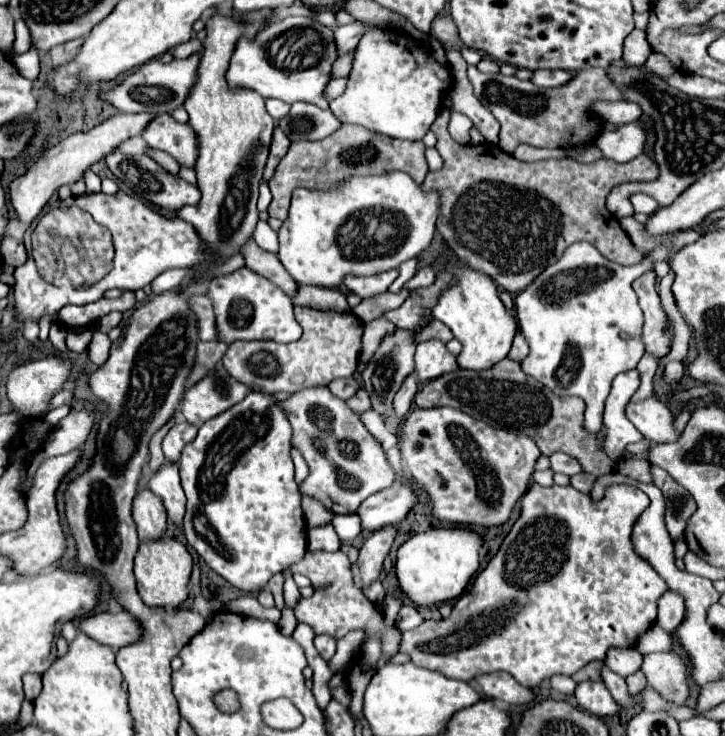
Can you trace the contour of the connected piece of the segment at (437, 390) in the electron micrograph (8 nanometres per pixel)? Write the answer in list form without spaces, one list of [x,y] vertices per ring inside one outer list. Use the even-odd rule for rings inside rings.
[[[504,358],[498,366],[482,372],[474,370],[458,370],[444,374],[432,382],[426,382],[422,390],[416,394],[414,404],[418,408],[438,408],[452,406],[458,408],[478,420],[494,428],[516,430],[524,436],[532,438],[544,456],[552,456],[554,452],[566,452],[578,458],[584,466],[584,472],[592,476],[610,474],[616,470],[616,462],[600,452],[596,444],[596,436],[588,436],[580,424],[580,398],[558,398],[546,390],[538,380],[530,378],[522,372],[520,364]]]

